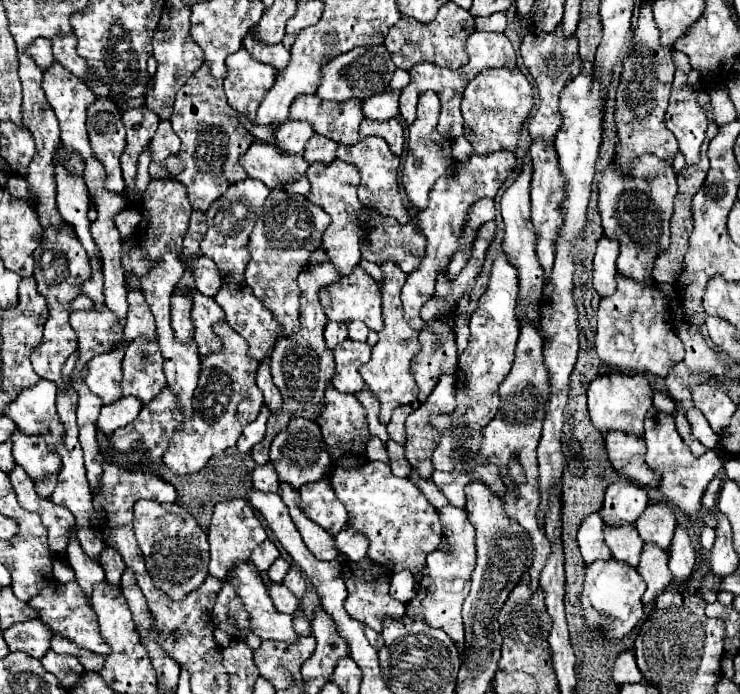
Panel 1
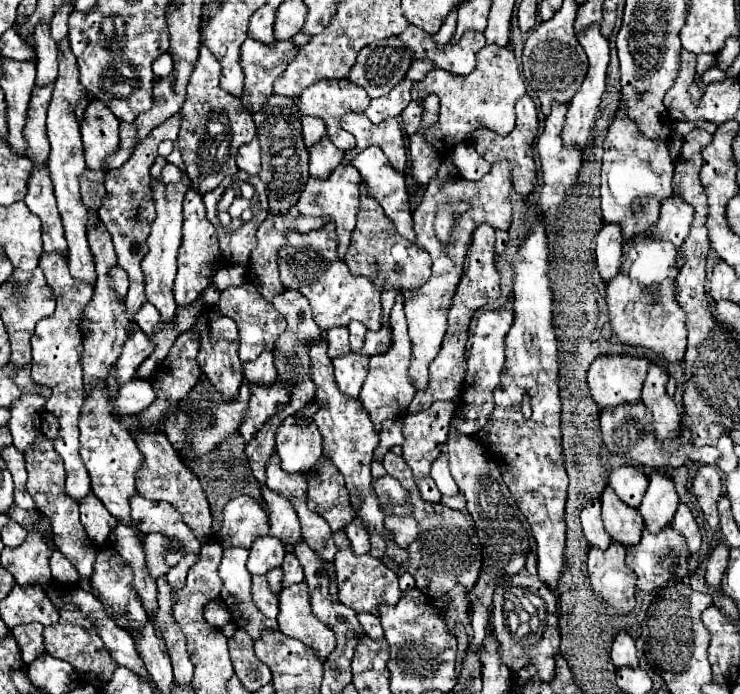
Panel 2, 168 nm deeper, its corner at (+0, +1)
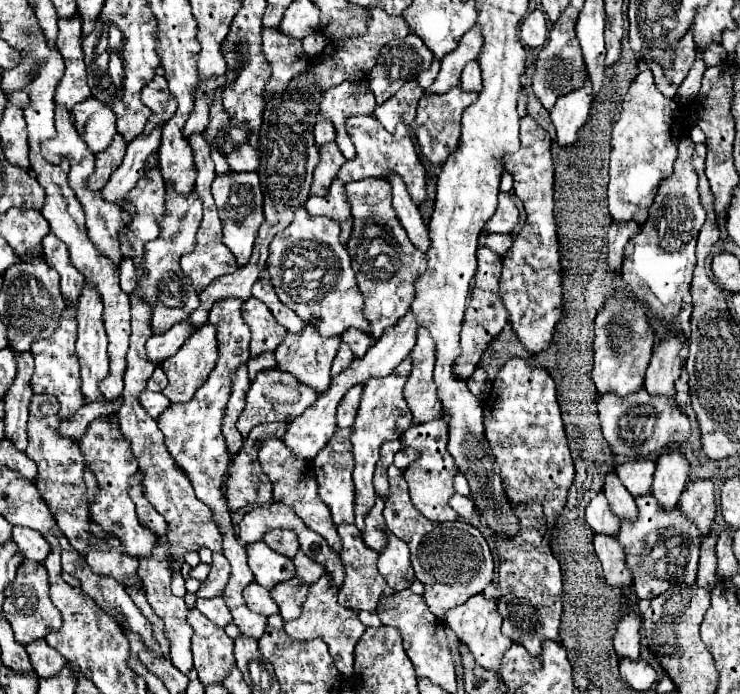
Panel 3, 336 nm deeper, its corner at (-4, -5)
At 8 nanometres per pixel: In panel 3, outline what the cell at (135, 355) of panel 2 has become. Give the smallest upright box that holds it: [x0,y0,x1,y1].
[146,321,196,365]

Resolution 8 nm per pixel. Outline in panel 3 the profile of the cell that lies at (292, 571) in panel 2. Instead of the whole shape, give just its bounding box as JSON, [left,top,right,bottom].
[294,551,324,583]

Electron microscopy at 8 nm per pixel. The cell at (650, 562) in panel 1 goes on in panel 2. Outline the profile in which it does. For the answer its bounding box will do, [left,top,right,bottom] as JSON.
[626,527,688,591]

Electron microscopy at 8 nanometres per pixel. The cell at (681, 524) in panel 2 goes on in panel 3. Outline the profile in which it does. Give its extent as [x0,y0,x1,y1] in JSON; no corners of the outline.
[680,479,716,533]

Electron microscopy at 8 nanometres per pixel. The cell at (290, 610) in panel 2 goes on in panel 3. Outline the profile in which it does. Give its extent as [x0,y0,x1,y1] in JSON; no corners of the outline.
[284,573,364,677]

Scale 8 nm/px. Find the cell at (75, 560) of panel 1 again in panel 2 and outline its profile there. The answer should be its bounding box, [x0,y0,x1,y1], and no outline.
[26,437,96,579]

